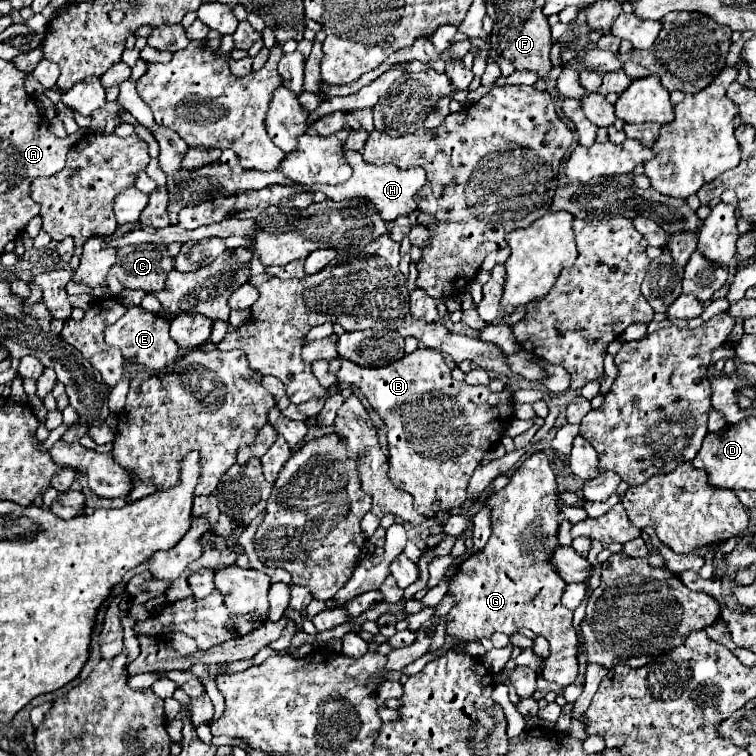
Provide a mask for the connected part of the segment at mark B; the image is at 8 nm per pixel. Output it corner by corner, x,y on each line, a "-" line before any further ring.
418,348
384,368
362,368
350,360
342,360
338,382
360,388
384,420
390,450
390,480
398,490
412,494
414,508
426,516
434,516
434,506
452,510
466,500
472,472
484,454
496,448
514,416
512,386
494,394
488,386
458,382
452,378
442,354
430,348

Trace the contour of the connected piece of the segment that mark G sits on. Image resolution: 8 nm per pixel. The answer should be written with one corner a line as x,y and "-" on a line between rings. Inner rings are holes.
544,452
532,454
516,470
510,484
502,488
500,492
492,494
488,500
492,502
490,508
492,508
494,530
486,548
468,556
458,566
458,572
450,582
448,594
452,594
458,604
450,610
448,616
444,616
444,620
448,622
448,634
460,640
480,640
482,636
490,638
494,632
504,632
508,636
516,634
518,630
518,568
522,568
522,584
526,584
526,588
522,588
522,592
526,592
526,600
522,600
522,624
526,624
526,628
530,628
538,636
544,636
550,642
552,656
544,664
544,678
560,686
568,686
576,680
580,672
580,666
576,660
578,636
572,626
572,612
564,608
560,602
562,592
566,590
566,582
558,576
558,572
554,572
554,568
550,568
550,564
546,564
546,560
550,560
550,552
558,548
558,528
560,528
558,514
562,508
562,504
558,504
556,474
546,454

